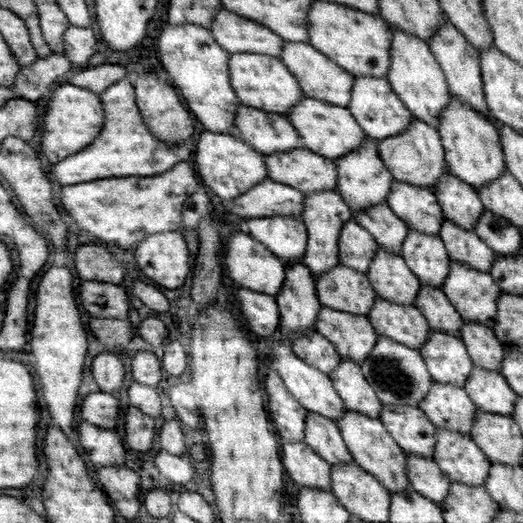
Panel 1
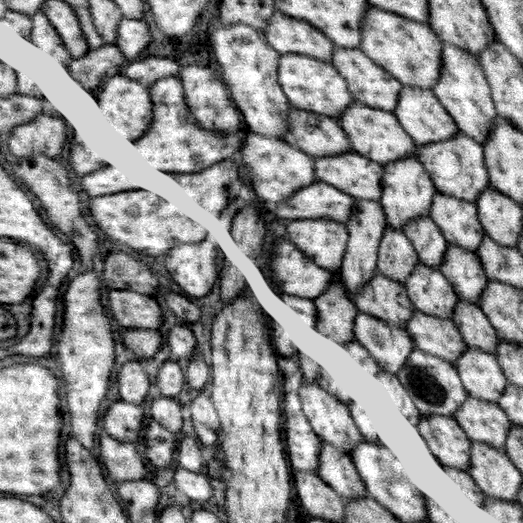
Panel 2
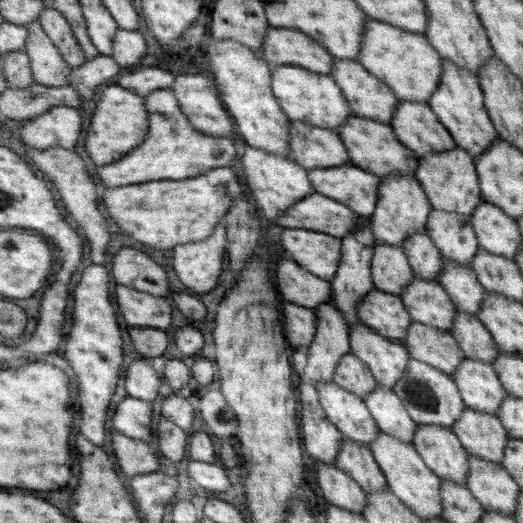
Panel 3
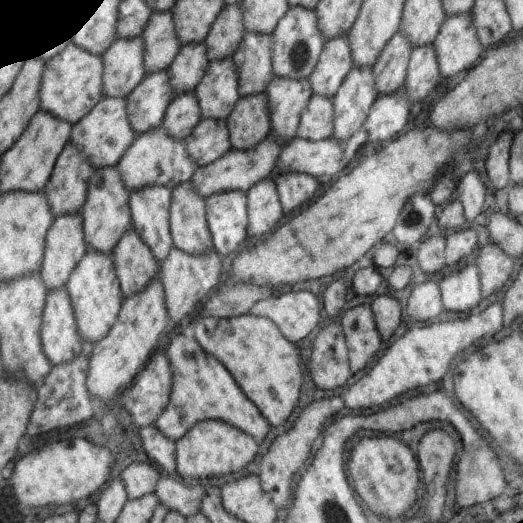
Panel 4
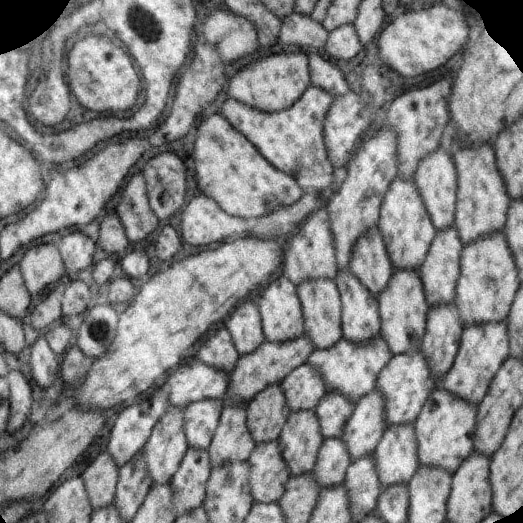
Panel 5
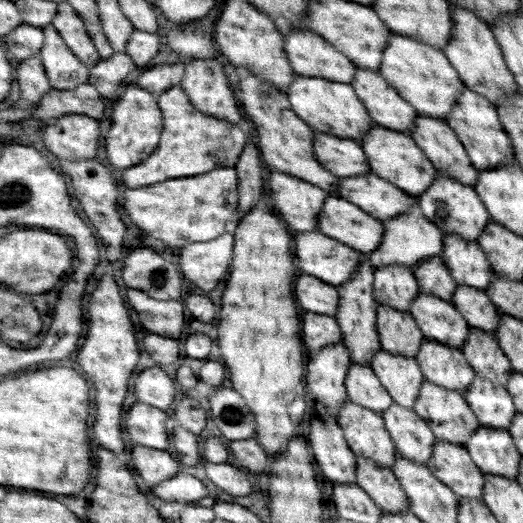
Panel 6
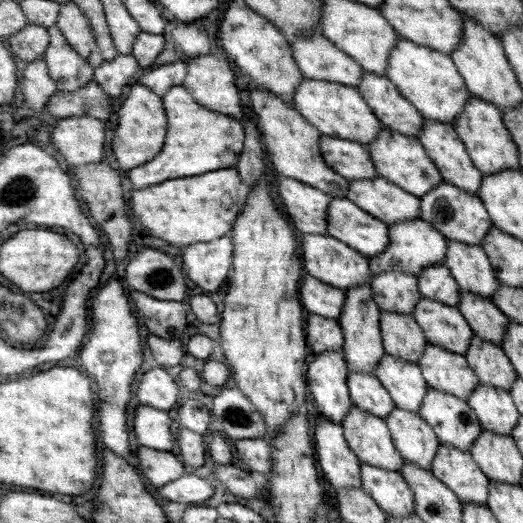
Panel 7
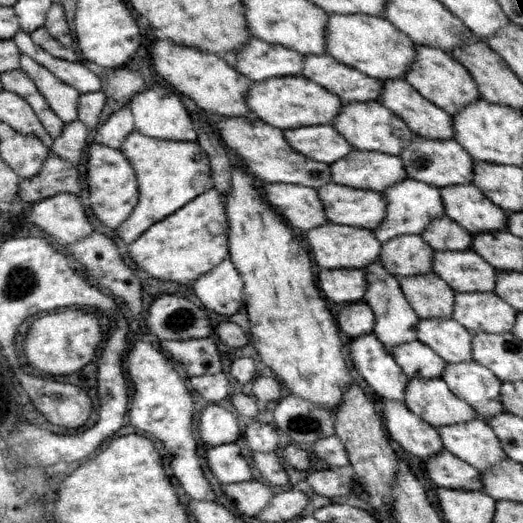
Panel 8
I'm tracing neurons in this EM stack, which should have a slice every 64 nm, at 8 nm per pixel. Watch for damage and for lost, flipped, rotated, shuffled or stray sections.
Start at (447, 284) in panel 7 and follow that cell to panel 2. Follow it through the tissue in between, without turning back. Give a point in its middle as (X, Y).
(430, 245)

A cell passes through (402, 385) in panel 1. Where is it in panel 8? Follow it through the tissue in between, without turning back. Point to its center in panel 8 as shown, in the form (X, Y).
(513, 361)

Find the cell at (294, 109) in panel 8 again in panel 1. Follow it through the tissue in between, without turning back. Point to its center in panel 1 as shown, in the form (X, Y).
(263, 82)

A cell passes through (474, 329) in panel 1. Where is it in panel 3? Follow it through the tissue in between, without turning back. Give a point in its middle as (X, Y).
(515, 372)

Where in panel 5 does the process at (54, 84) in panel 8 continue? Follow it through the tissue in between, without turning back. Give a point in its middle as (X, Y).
(343, 11)

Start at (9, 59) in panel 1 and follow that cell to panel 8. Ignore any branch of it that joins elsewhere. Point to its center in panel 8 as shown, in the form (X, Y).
(26, 154)

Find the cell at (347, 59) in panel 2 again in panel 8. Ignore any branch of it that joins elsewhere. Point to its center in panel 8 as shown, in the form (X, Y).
(352, 86)

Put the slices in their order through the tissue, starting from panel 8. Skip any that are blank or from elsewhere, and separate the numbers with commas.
8, 7, 6, 5, 4, 3, 2, 1

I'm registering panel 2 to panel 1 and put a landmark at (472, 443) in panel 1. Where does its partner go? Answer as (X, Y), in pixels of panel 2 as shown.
(501, 453)

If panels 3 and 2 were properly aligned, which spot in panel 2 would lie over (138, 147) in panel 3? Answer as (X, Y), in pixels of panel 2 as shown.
(147, 138)

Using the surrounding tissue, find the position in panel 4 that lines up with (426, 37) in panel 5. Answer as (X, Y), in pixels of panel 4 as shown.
(53, 472)

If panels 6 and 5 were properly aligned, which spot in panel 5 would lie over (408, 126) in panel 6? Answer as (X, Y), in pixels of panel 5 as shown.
(437, 308)

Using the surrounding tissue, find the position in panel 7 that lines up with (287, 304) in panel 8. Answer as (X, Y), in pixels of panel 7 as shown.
(268, 301)

